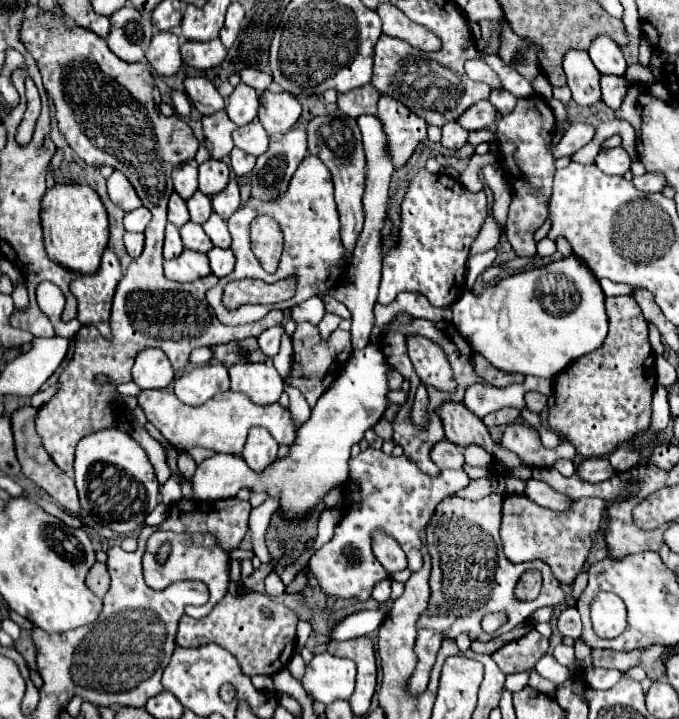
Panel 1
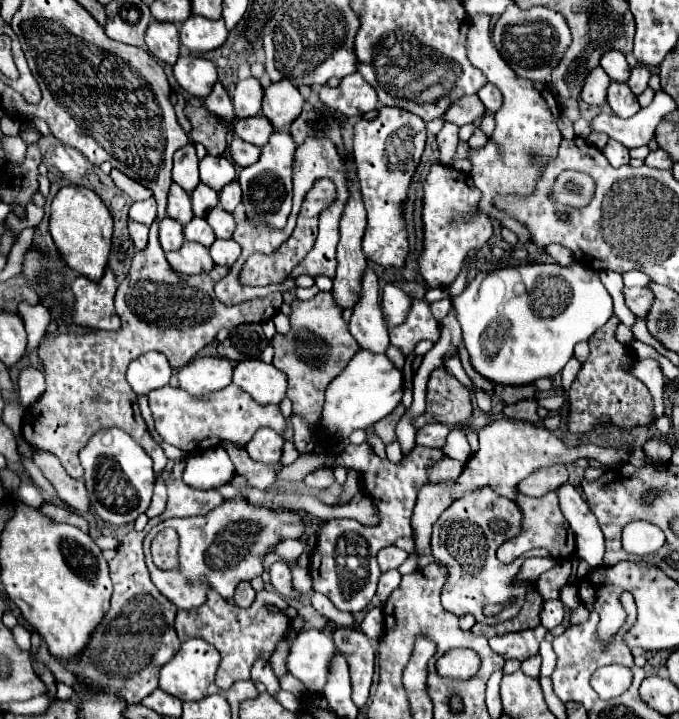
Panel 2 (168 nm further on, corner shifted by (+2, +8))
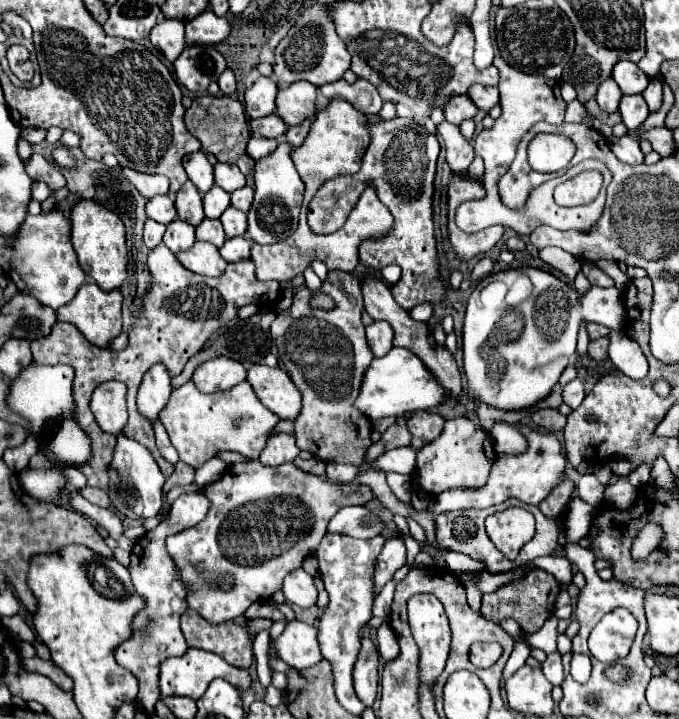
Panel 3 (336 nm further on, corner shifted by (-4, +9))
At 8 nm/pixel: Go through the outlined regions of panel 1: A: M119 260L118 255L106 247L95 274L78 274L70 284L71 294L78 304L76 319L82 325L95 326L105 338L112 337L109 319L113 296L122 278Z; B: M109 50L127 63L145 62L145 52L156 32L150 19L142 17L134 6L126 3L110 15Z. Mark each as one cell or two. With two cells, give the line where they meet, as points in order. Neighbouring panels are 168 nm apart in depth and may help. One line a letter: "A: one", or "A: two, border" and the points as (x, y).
A: one
B: one

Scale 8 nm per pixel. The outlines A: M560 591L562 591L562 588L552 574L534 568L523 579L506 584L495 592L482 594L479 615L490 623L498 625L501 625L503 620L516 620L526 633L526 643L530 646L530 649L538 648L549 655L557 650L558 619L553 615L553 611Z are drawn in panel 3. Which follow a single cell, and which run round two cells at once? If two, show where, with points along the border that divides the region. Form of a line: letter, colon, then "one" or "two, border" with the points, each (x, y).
A: two, border (552, 615), (537, 631), (526, 633)

